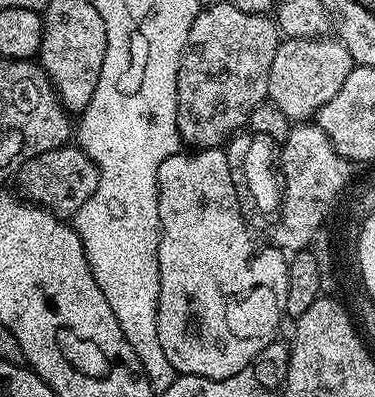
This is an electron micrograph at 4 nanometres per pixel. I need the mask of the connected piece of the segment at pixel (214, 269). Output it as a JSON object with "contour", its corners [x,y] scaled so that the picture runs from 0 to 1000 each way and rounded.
{"contour":[[[597,375],[525,378],[461,388],[435,413],[419,436],[419,491],[424,494],[424,564],[429,602],[424,605],[424,756],[419,758],[419,814],[424,816],[424,866],[435,866],[435,887],[445,907],[469,927],[475,945],[507,942],[544,952],[603,952],[627,947],[659,917],[669,917],[741,849],[739,829],[749,809],[763,809],[760,768],[765,766],[768,670],[771,650],[725,615],[683,620],[664,579],[653,572],[653,549],[643,542],[643,519],[632,511],[637,471],[616,443],[616,418]]]}

